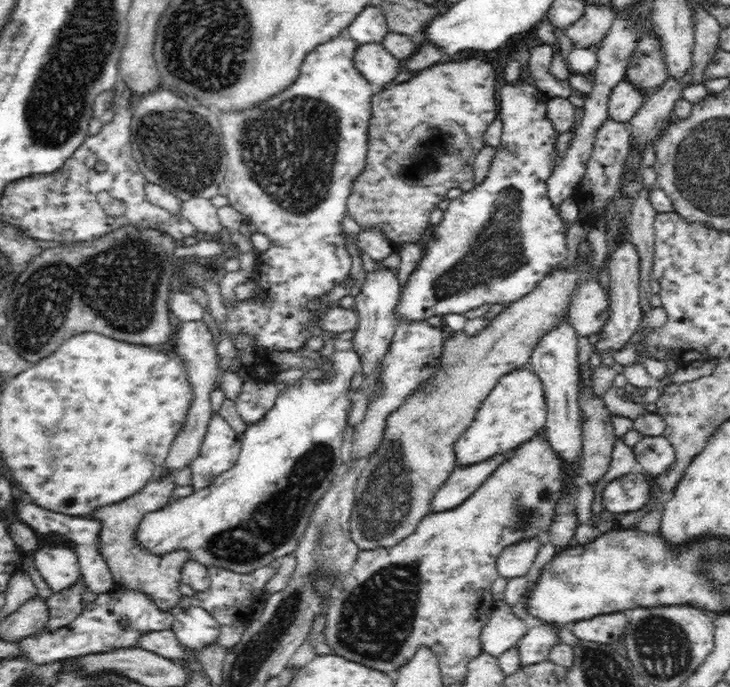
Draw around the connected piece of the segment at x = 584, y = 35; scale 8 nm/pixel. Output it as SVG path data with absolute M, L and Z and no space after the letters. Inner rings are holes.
M586 5L580 20L563 32L578 47L588 48L588 45L595 45L605 34L608 34L614 19L614 13L608 7Z

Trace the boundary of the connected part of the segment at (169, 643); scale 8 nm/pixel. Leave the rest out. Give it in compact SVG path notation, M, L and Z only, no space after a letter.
M172 629L138 634L138 642L133 646L148 649L150 652L158 653L158 655L169 659L182 659L188 656L188 651L182 649Z

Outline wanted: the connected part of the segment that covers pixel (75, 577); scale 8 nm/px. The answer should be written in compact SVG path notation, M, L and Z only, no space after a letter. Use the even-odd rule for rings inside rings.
M45 543L34 552L34 564L52 593L74 586L80 579L80 567L72 544Z

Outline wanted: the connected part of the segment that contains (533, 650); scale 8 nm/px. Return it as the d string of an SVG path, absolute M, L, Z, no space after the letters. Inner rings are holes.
M543 621L532 622L528 632L517 642L521 664L538 664L549 660L550 649L560 643L558 626Z

